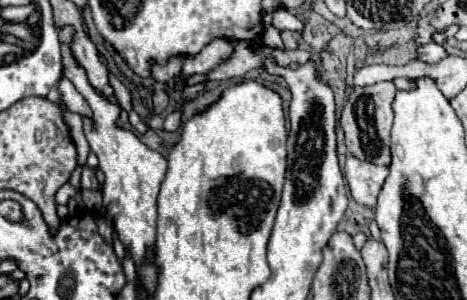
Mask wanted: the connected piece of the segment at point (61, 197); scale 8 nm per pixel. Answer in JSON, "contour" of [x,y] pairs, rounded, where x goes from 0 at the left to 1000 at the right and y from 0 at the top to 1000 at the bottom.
{"contour":[[[137,610],[120,643],[120,677],[141,683],[154,657],[163,650],[163,623],[154,623],[154,610]]]}

